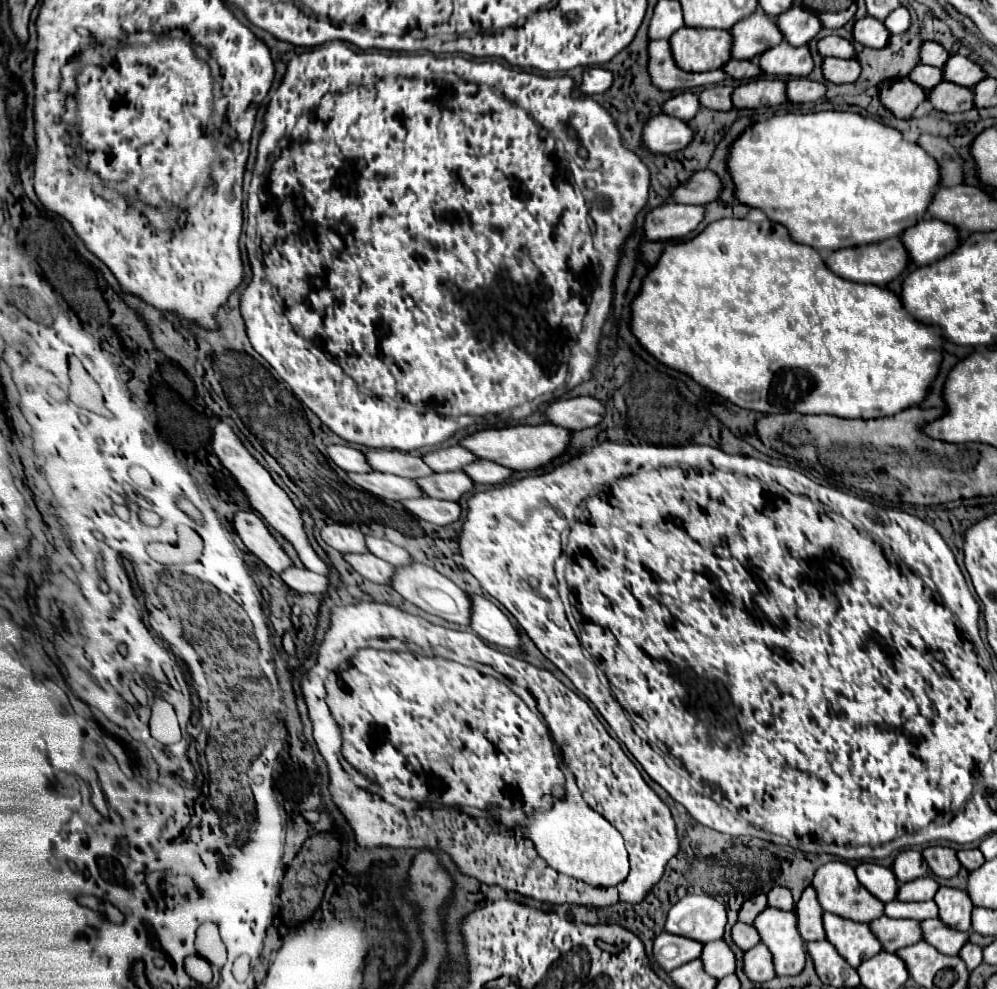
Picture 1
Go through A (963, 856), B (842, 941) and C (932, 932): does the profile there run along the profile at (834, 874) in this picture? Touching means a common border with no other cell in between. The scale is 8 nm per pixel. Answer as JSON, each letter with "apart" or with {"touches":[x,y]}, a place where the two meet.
{"A":"apart","B":{"touches":[845,917]},"C":"apart"}

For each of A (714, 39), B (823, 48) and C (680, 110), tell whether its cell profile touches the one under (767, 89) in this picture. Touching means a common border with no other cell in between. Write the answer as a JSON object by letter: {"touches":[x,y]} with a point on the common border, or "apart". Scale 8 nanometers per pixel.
{"A":"apart","B":"apart","C":"apart"}

